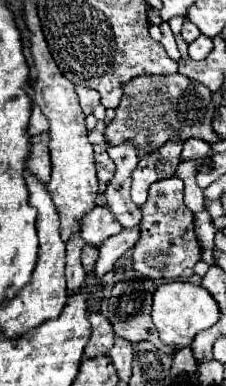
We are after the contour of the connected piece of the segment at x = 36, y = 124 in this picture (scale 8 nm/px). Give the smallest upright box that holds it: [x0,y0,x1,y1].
[28,103,48,135]

